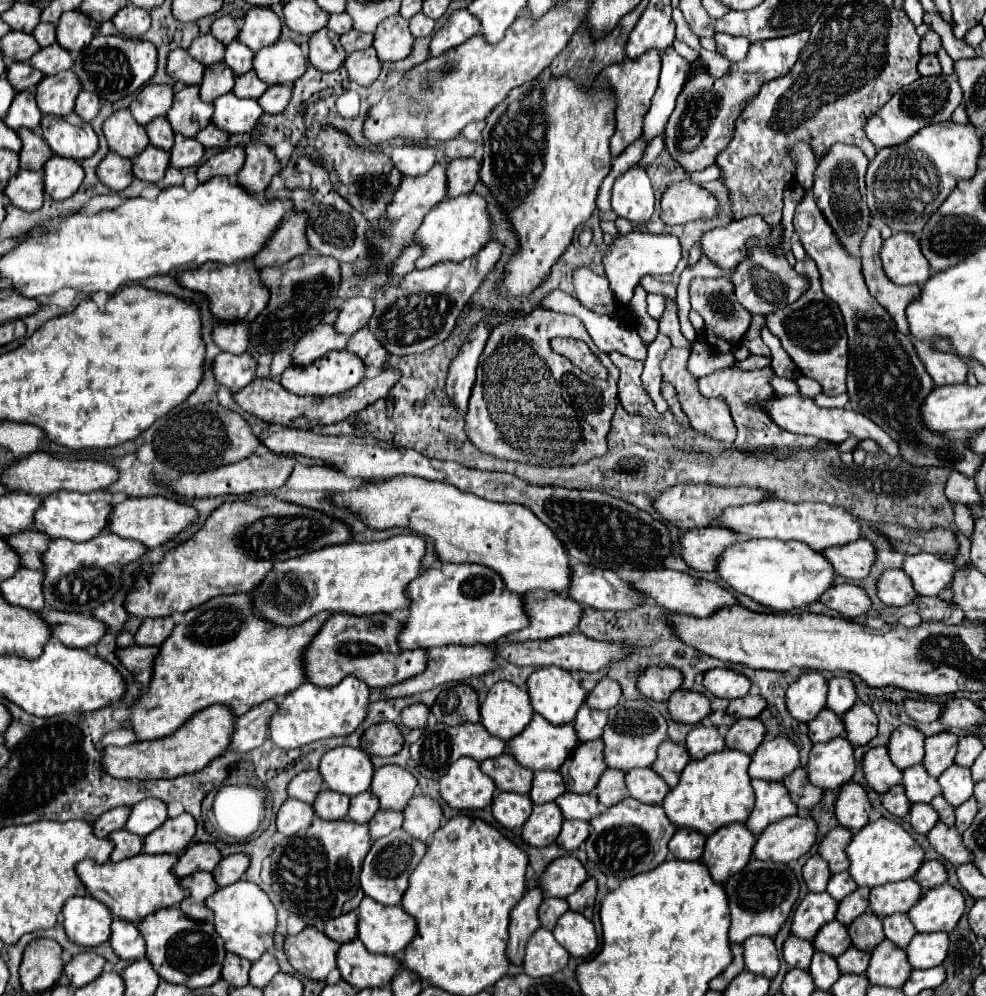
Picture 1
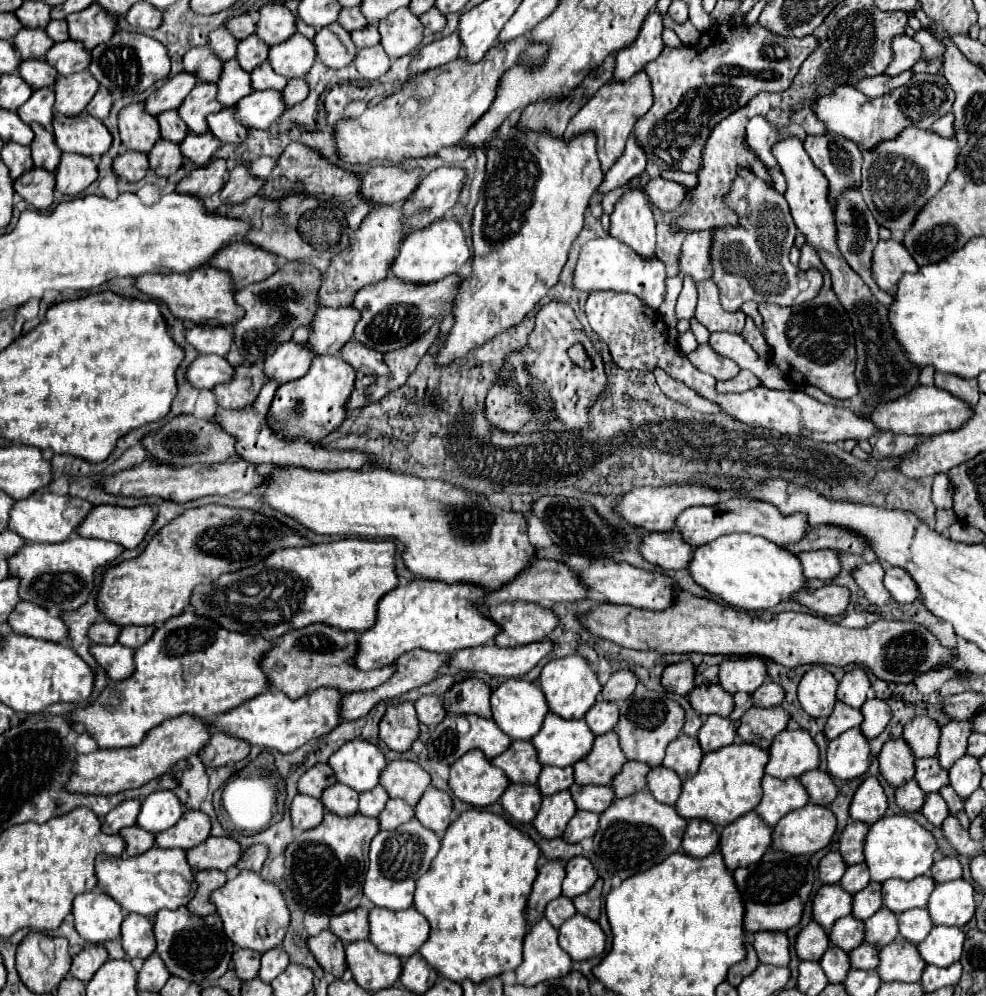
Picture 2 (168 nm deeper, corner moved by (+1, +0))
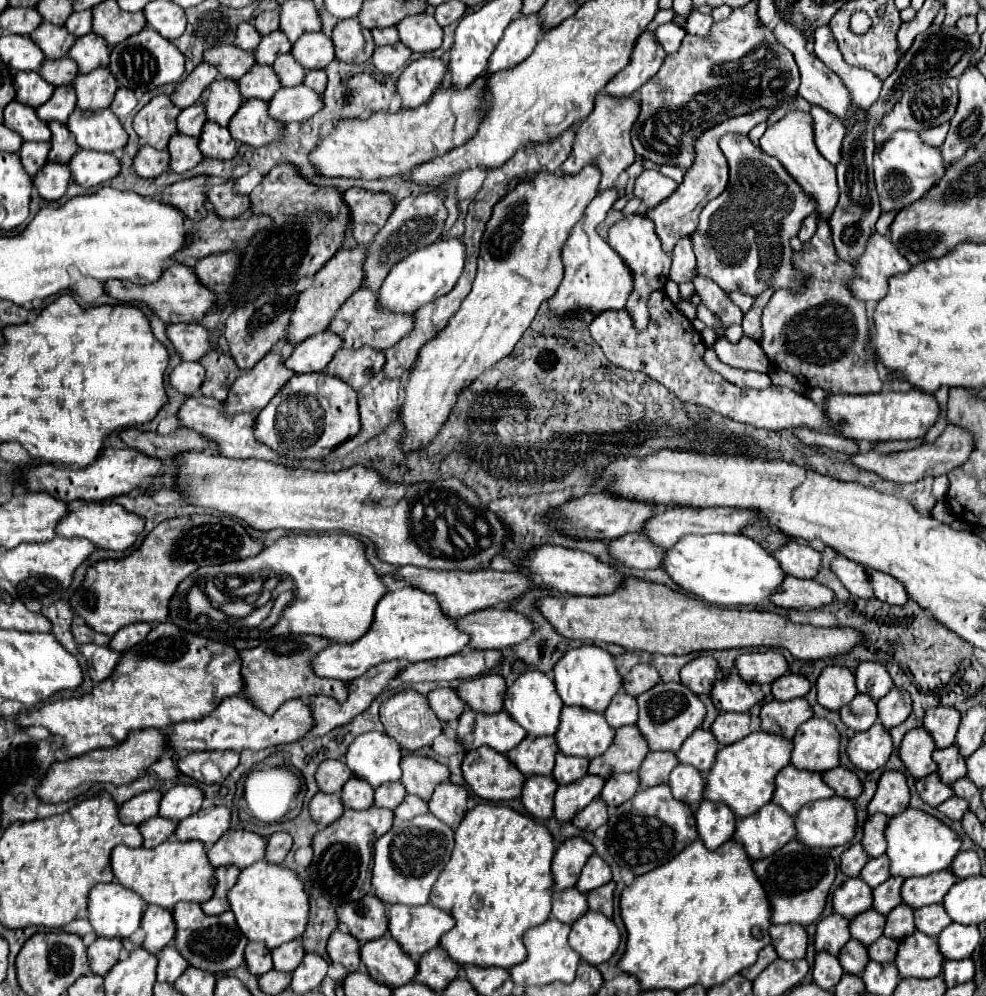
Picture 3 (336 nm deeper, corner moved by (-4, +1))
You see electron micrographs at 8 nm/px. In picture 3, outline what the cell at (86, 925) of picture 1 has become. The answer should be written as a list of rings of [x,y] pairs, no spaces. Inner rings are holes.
[[[103,883],[91,889],[87,899],[87,917],[97,937],[125,939],[141,923],[143,901],[119,883]]]

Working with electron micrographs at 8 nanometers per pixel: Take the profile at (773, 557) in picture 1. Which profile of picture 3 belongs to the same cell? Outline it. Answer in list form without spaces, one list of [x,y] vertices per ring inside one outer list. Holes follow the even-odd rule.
[[[689,535],[689,539],[681,539],[677,547],[667,551],[663,569],[685,591],[719,607],[761,605],[787,577],[773,553],[745,535]]]

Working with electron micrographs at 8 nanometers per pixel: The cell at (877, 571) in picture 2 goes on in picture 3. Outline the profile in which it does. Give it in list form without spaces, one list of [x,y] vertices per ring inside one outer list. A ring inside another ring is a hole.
[[[837,557],[833,561],[833,573],[841,579],[841,583],[845,583],[845,587],[849,589],[851,595],[855,597],[863,597],[863,599],[873,599],[873,587],[869,581],[869,573],[863,565],[849,561],[845,557]]]

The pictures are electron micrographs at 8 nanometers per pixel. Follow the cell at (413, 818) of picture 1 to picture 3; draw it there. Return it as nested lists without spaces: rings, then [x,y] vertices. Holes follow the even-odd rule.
[[[441,783],[429,801],[429,813],[455,829],[467,813],[467,789],[463,785]]]

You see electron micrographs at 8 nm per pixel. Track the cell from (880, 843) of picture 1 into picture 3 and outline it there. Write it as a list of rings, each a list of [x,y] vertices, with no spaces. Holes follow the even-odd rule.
[[[911,807],[889,819],[885,827],[885,839],[889,873],[903,878],[931,875],[935,871],[947,869],[961,847],[961,839],[955,835],[953,829],[943,825],[939,819]]]

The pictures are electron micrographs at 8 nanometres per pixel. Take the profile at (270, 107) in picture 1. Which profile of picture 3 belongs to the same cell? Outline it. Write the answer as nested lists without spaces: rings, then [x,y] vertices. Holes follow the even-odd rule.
[[[317,69],[317,71],[309,71],[303,85],[311,87],[315,93],[323,93],[325,91],[325,85],[327,85],[327,75],[323,69]]]

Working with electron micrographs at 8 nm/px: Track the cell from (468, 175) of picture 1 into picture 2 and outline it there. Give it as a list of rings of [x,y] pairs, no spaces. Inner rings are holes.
[[[450,166],[426,174],[412,196],[408,196],[404,202],[404,212],[408,212],[408,220],[404,220],[404,236],[442,220],[444,214],[456,204],[464,178],[464,170]]]

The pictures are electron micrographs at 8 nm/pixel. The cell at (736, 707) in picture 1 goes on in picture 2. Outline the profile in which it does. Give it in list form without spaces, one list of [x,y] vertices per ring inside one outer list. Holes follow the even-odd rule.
[[[766,682],[762,684],[754,694],[752,694],[752,700],[754,700],[754,706],[762,706],[762,708],[770,708],[770,706],[778,706],[782,704],[784,700],[784,688],[776,682]]]

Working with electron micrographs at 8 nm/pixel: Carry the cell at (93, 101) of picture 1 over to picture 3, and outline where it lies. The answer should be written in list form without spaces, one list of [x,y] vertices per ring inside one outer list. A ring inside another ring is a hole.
[[[119,87],[119,89],[115,91],[115,97],[113,97],[113,103],[109,105],[109,109],[111,109],[119,119],[125,119],[125,117],[133,111],[135,105],[137,105],[137,99],[135,99],[133,91],[129,91],[129,89],[125,89],[125,87]]]

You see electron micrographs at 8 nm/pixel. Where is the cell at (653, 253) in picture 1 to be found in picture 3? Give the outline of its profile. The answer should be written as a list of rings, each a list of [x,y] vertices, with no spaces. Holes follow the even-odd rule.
[[[615,187],[597,193],[587,205],[581,221],[573,227],[567,243],[563,245],[565,277],[557,293],[549,299],[549,307],[557,313],[557,319],[563,319],[563,323],[569,325],[571,329],[587,327],[591,319],[605,309],[623,309],[629,299],[629,293],[633,291],[633,271],[619,257],[619,253],[607,241],[603,241],[593,231],[593,227],[589,227],[589,217],[593,217],[593,223],[597,227],[597,222],[605,219],[617,197]]]

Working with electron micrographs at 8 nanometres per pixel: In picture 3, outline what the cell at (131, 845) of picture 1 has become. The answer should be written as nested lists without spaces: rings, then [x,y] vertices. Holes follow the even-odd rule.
[[[155,817],[155,819],[149,819],[149,821],[141,823],[139,831],[143,835],[143,847],[153,849],[173,835],[175,823],[167,821],[167,819],[161,819],[161,817]]]

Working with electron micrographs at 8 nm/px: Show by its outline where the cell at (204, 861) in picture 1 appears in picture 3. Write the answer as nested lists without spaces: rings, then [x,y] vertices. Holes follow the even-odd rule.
[[[237,829],[227,831],[209,851],[207,859],[213,867],[221,865],[235,865],[239,869],[245,869],[265,855],[265,839],[257,833]]]

